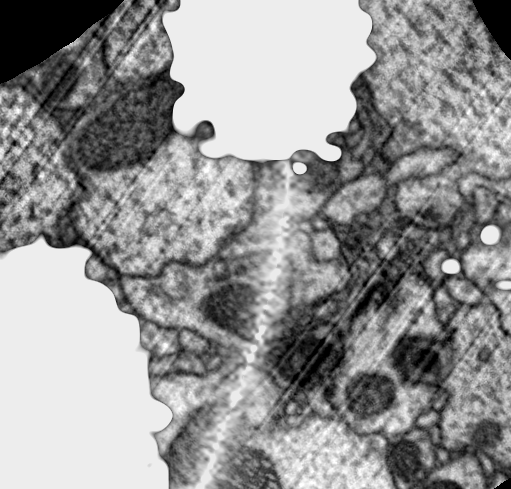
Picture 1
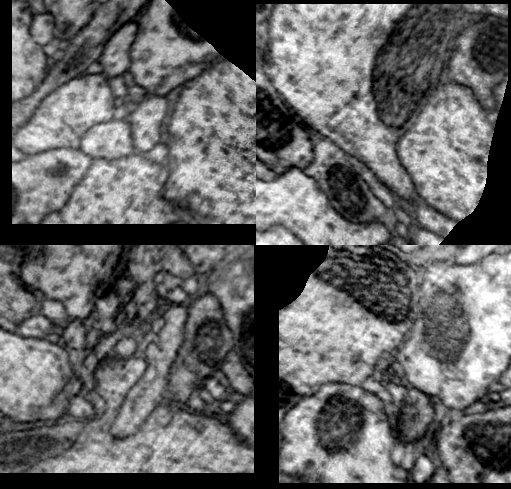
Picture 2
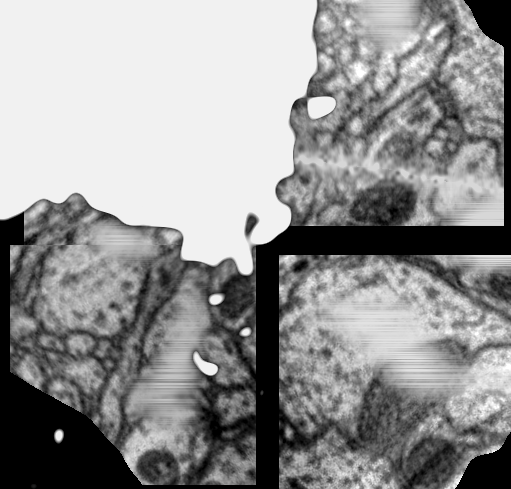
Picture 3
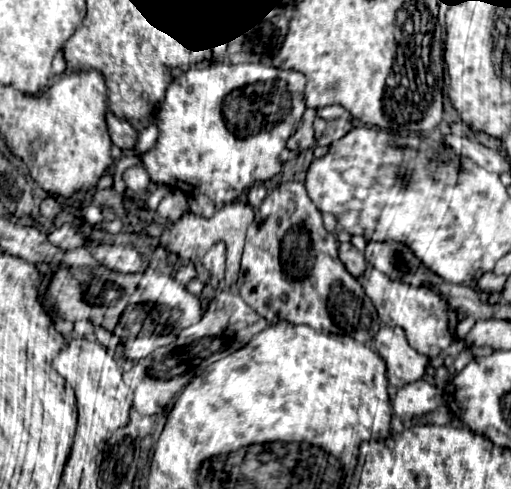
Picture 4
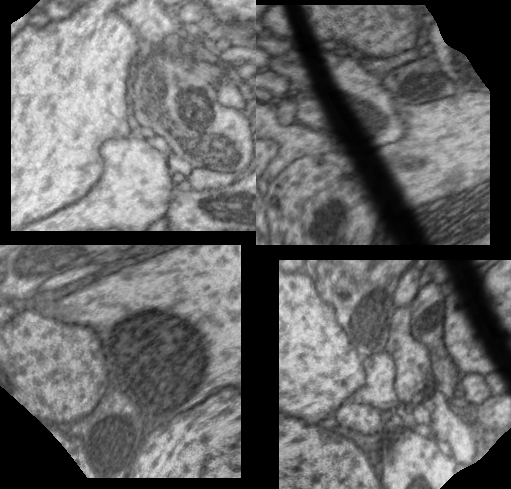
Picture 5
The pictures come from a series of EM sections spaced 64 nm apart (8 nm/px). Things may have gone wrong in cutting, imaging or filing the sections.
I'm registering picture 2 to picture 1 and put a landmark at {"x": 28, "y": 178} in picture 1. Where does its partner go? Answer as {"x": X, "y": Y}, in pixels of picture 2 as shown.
{"x": 218, "y": 170}

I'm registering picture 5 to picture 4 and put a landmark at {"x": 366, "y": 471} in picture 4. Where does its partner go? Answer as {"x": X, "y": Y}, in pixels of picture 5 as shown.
{"x": 204, "y": 410}

